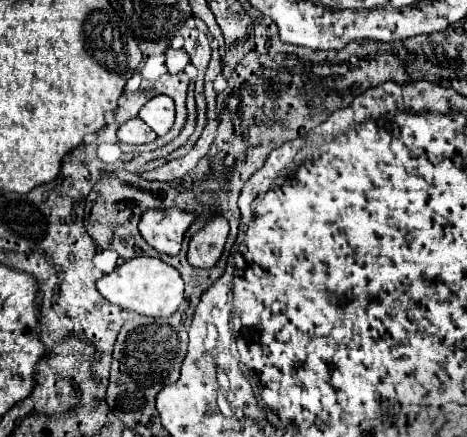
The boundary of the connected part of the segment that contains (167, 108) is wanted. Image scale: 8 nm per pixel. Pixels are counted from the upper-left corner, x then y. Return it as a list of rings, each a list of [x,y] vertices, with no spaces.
[[[156,95],[152,97],[142,109],[140,109],[140,119],[156,133],[156,135],[166,135],[172,125],[174,125],[174,101],[168,95]]]

